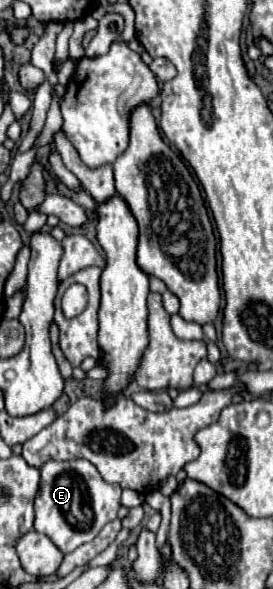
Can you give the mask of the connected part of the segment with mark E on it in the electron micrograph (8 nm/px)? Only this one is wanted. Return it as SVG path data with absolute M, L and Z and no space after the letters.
M49 460L41 466L41 484L35 496L35 530L45 534L63 554L93 540L101 528L117 518L121 508L121 486L101 478L89 460Z

